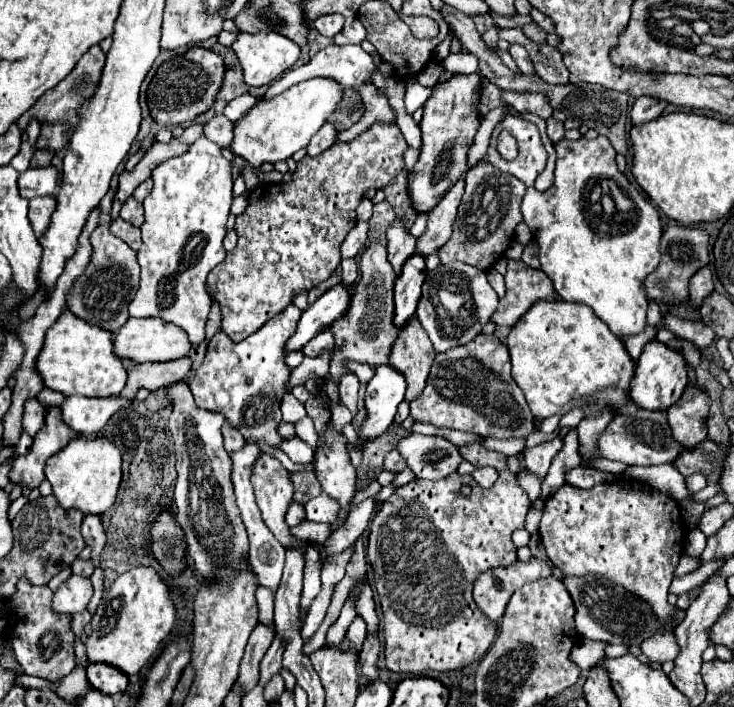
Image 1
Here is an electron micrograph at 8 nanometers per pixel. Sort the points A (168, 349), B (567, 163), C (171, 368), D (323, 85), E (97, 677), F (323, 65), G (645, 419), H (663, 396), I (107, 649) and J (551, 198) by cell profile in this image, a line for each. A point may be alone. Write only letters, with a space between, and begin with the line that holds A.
A
B J
C
D
E
F
G
H
I

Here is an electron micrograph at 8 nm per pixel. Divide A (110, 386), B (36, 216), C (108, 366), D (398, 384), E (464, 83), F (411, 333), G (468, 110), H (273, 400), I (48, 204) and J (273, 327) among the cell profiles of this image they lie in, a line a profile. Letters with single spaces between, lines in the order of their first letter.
A C
B I
D
E G
F
H J

